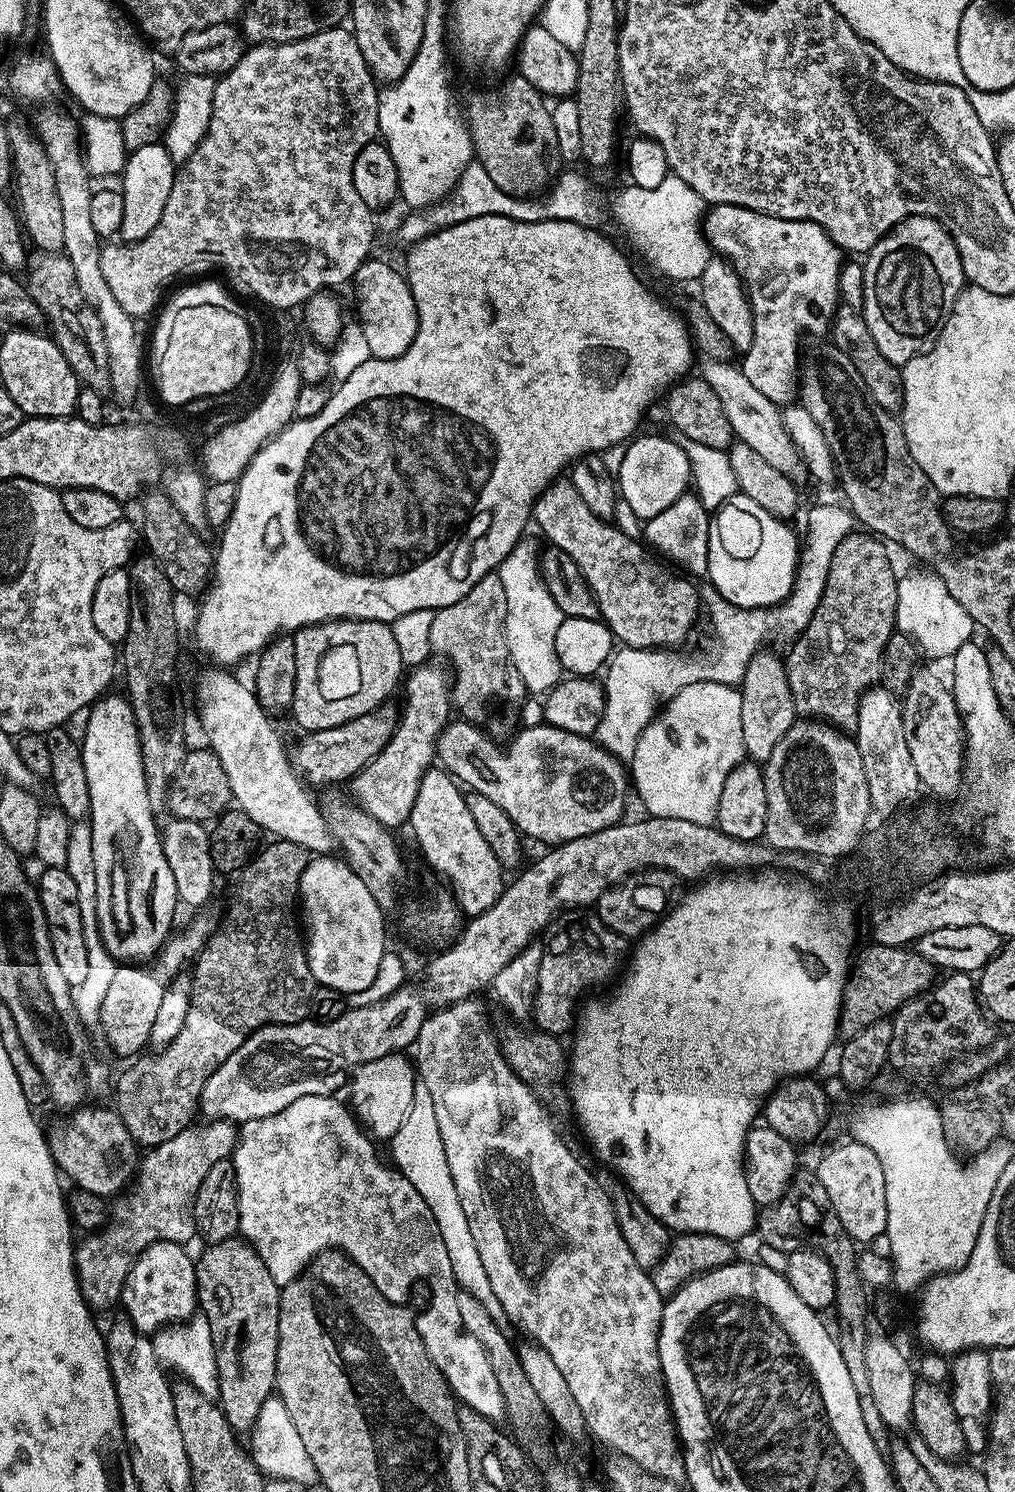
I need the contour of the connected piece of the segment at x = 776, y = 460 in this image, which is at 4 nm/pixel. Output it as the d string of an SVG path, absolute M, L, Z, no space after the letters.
M703 359L701 365L700 378L706 381L718 396L718 400L722 402L722 410L730 421L731 430L737 441L753 447L770 466L793 480L799 479L799 476L803 477L804 464L801 462L797 448L790 442L789 435L784 430L783 415L779 407L751 385L743 369L737 365L735 367L735 363Z

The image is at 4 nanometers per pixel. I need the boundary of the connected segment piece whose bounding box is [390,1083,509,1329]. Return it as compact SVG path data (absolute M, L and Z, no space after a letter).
M417 1083L408 1118L402 1122L398 1134L392 1137L390 1147L393 1160L391 1163L408 1179L410 1186L414 1186L414 1190L418 1190L422 1198L426 1198L426 1206L430 1206L430 1214L434 1214L434 1222L438 1222L438 1234L442 1234L446 1254L450 1254L450 1266L459 1291L469 1292L482 1304L490 1318L498 1322L500 1328L507 1329L508 1315L502 1310L502 1302L498 1302L494 1289L490 1287L490 1278L486 1278L486 1269L482 1266L482 1257L478 1255L478 1246L474 1246L474 1234L470 1234L470 1222L466 1222L462 1201L458 1199L458 1190L454 1190L454 1178L450 1178L450 1166L446 1166L446 1150L442 1146L438 1118L434 1118L434 1101L424 1084Z

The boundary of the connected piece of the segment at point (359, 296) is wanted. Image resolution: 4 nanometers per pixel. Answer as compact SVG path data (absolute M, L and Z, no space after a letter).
M369 258L358 268L352 279L356 296L357 323L375 360L393 360L409 349L417 333L417 304L407 277L388 263Z

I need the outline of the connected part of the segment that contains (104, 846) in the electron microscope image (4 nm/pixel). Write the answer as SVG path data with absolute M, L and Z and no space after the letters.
M105 694L91 705L87 716L88 721L84 724L84 740L79 741L79 746L82 766L86 772L86 786L90 786L88 815L92 829L96 913L100 937L104 949L112 955L113 960L144 962L155 957L173 931L172 919L176 916L176 908L178 909L174 874L170 871L170 862L166 862L162 834L153 817L146 794L139 732L130 704L123 695Z

